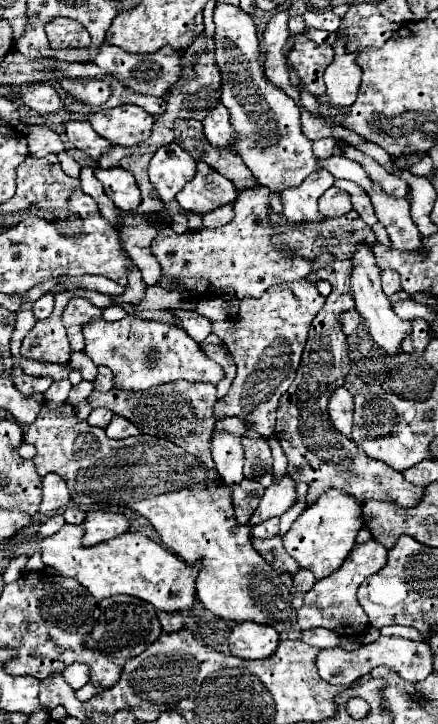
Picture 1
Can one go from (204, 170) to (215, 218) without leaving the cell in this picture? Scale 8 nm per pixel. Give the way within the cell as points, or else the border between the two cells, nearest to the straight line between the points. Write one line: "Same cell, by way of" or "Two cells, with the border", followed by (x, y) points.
Two cells, with the border (202, 215), (209, 214), (210, 212), (212, 212), (212, 210), (217, 210), (218, 208), (220, 208), (220, 206), (225, 206), (228, 204), (233, 205)

